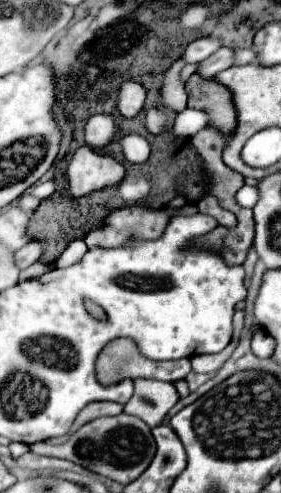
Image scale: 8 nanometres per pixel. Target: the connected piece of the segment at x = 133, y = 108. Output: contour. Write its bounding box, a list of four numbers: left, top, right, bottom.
[119,82,145,118]

